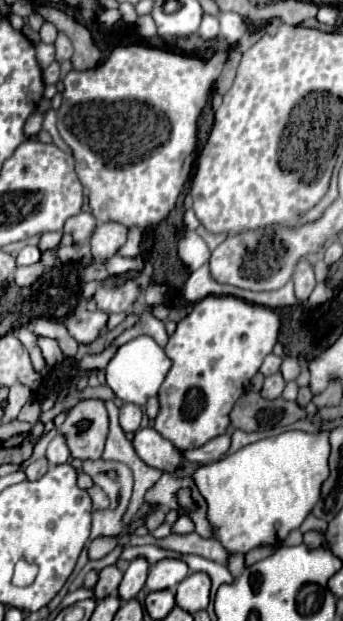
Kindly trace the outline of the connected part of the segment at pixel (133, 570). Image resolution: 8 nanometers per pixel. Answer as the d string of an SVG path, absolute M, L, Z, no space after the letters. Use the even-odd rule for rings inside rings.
M135 558L129 568L123 574L121 586L119 586L119 598L123 602L135 598L139 594L139 590L145 586L147 580L147 572L149 572L149 564L145 558Z

